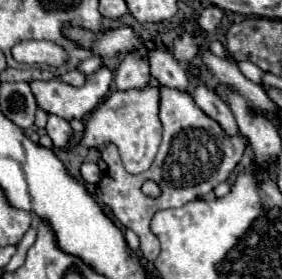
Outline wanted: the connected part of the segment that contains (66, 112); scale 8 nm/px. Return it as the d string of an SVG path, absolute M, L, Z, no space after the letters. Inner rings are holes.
M101 66L93 74L85 76L85 84L79 88L57 80L33 80L31 88L37 98L37 104L45 112L57 114L65 120L83 120L85 114L91 112L99 104L99 100L109 92L111 80L113 72L107 66Z

